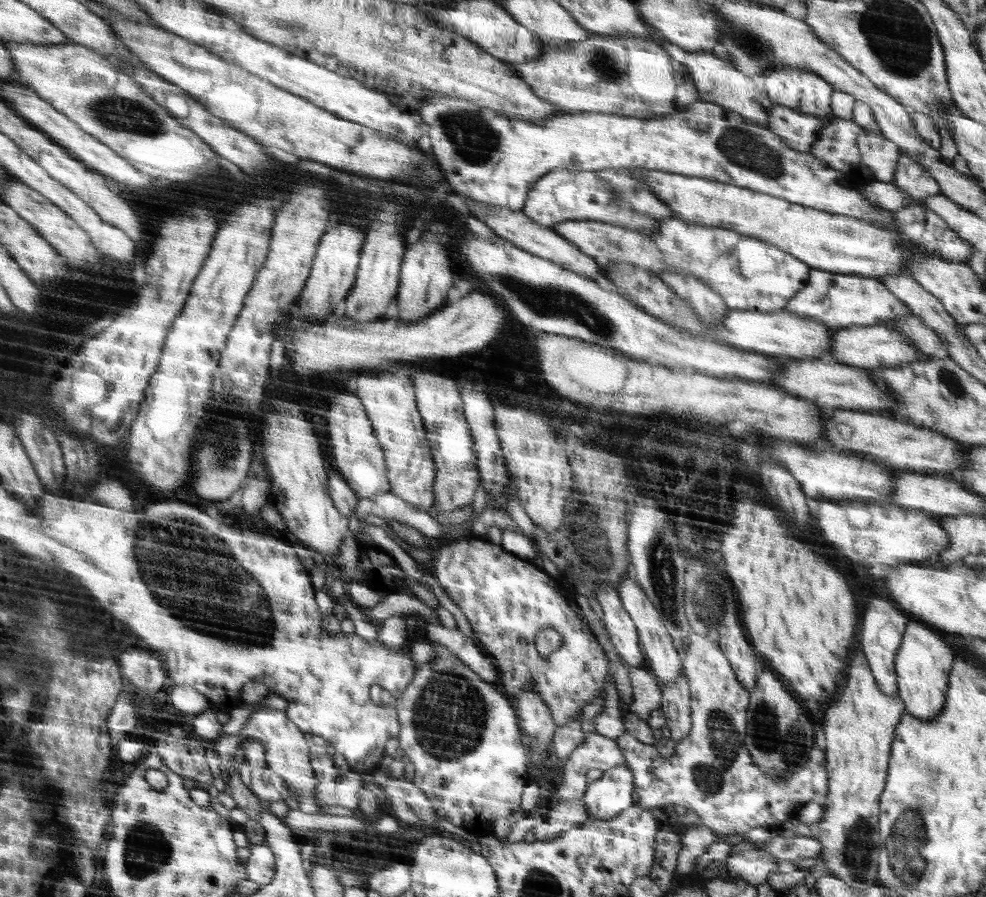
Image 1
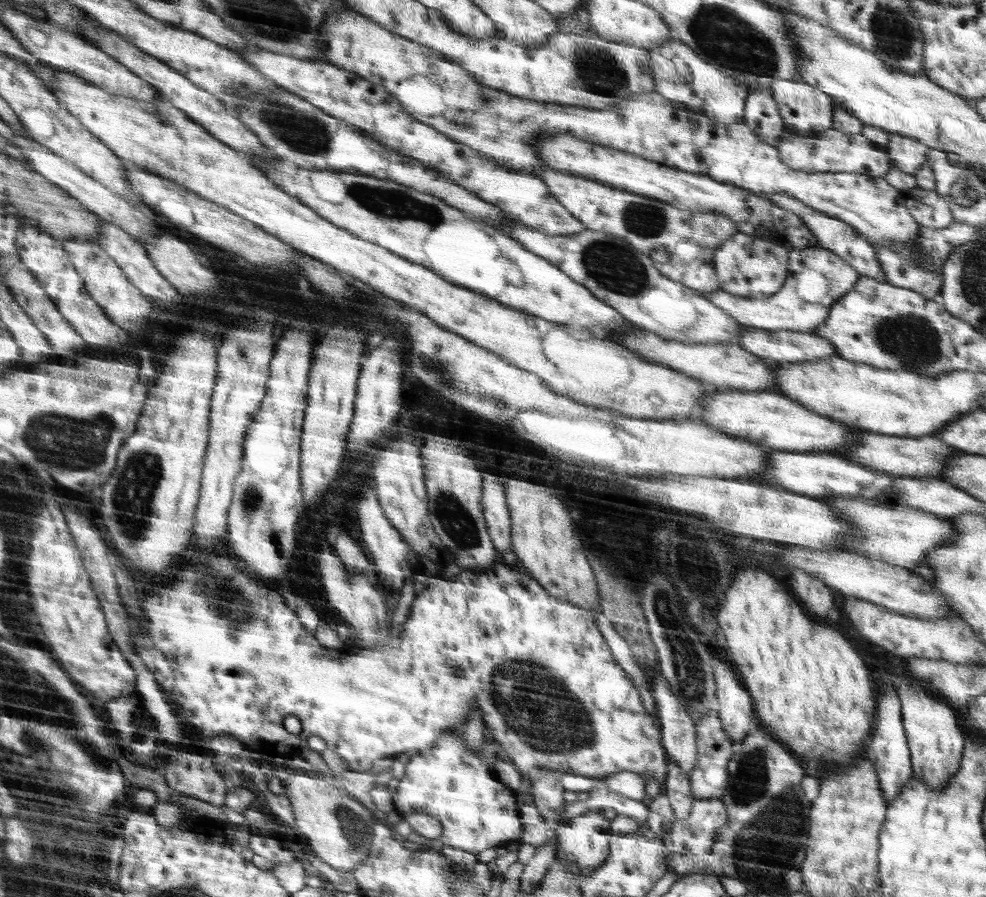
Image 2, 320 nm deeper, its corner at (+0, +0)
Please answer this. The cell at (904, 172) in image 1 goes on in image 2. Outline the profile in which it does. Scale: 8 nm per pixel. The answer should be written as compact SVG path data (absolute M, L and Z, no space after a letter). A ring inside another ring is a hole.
M891 133L886 146L891 164L899 171L911 175L926 163L927 153L930 149L927 144L900 133Z

